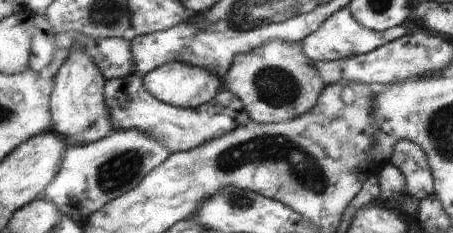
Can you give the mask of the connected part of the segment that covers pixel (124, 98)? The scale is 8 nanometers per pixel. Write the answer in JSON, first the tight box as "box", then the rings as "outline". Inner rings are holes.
{"box":[105,71,250,153],"outline":[[[135,71],[119,80],[106,80],[105,95],[110,108],[113,130],[141,130],[145,136],[159,140],[167,146],[170,153],[183,152],[197,148],[201,144],[215,140],[241,124],[250,120],[242,100],[229,90],[223,89],[209,103],[197,108],[176,107],[160,101],[143,86],[143,74]]]}

